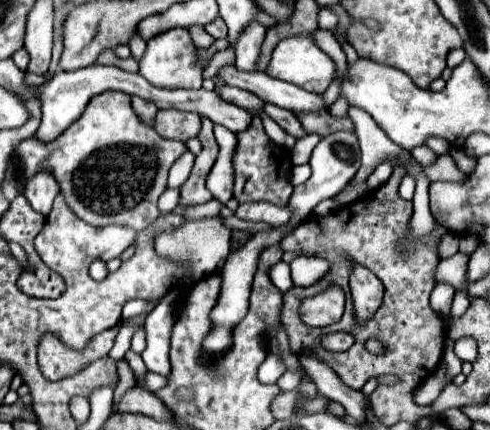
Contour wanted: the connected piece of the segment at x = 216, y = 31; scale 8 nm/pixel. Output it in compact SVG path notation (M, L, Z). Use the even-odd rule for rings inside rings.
M217 17L217 21L205 25L205 31L207 31L213 39L225 39L225 37L227 37L227 25L225 25L225 21L221 21L221 17Z

